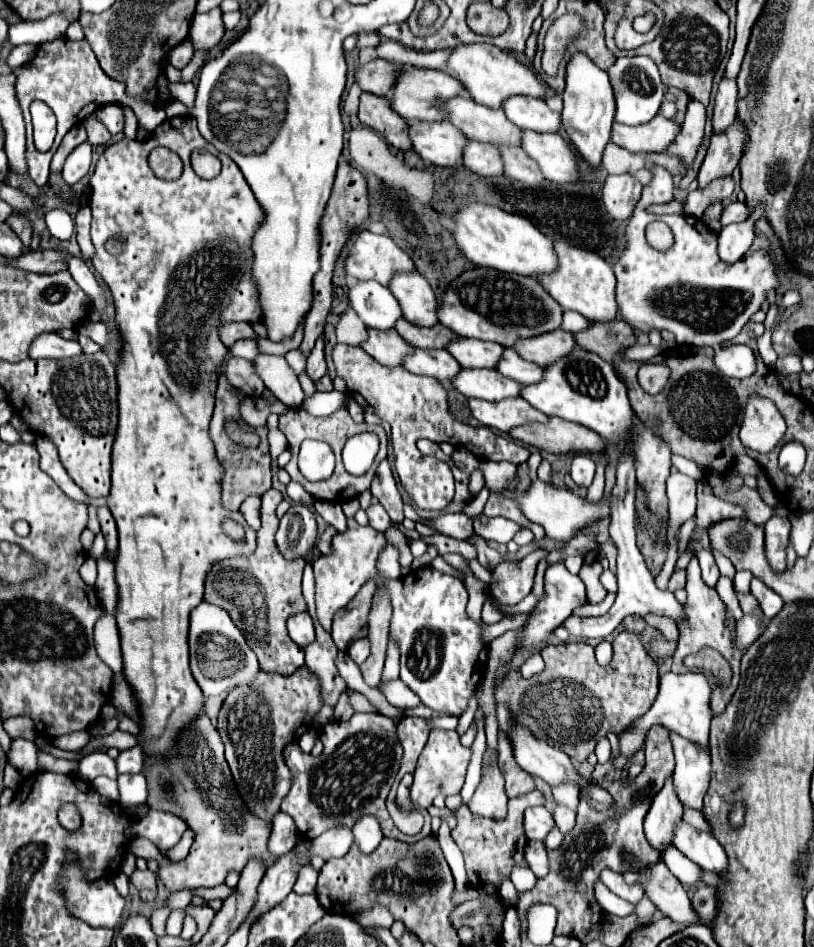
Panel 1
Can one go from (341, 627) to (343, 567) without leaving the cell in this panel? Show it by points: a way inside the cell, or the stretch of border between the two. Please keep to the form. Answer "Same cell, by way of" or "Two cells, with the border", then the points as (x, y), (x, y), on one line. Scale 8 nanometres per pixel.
Two cells, with the border (330, 634), (335, 613), (339, 609), (346, 607), (347, 603), (350, 603), (351, 599), (360, 592), (361, 587), (371, 580)

